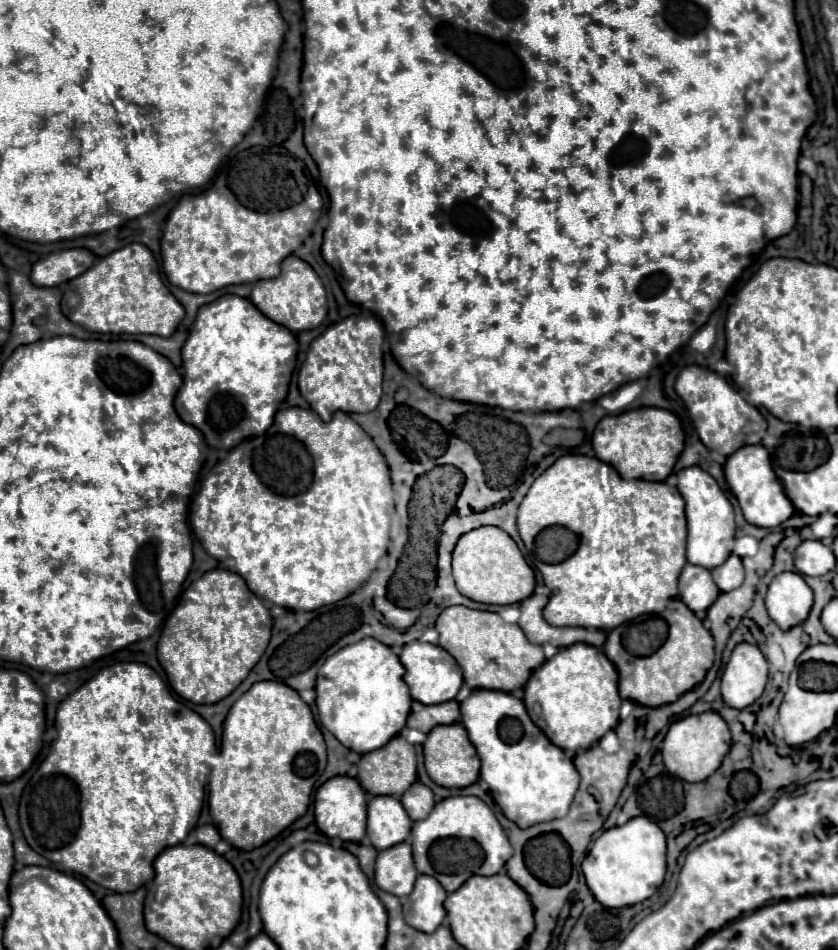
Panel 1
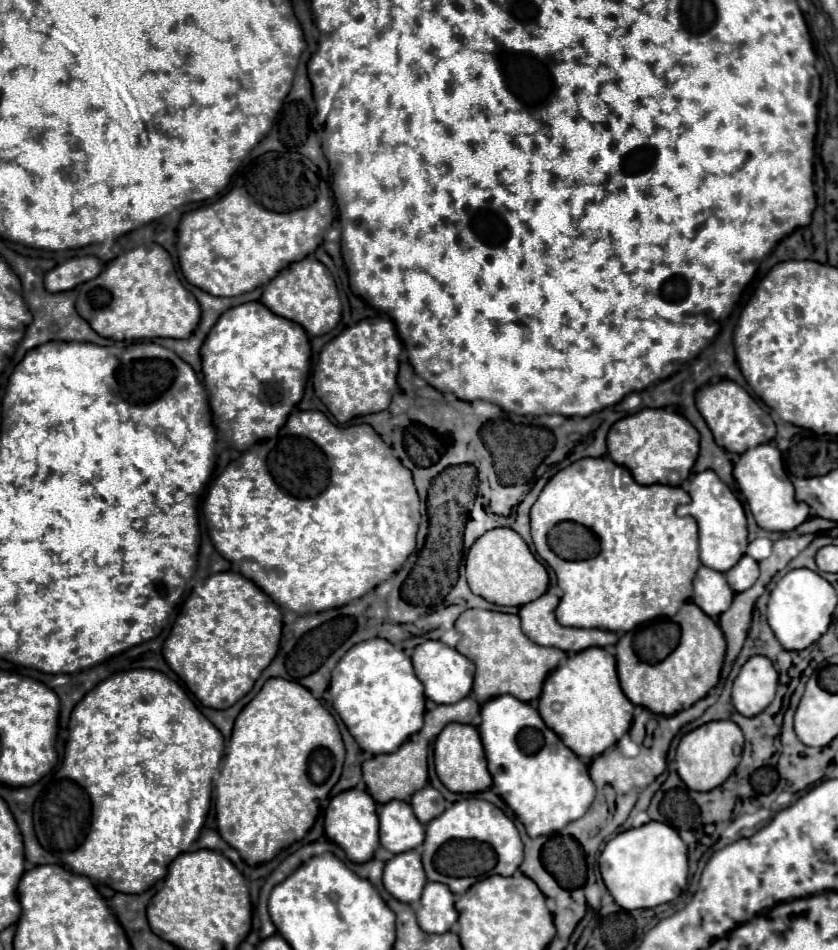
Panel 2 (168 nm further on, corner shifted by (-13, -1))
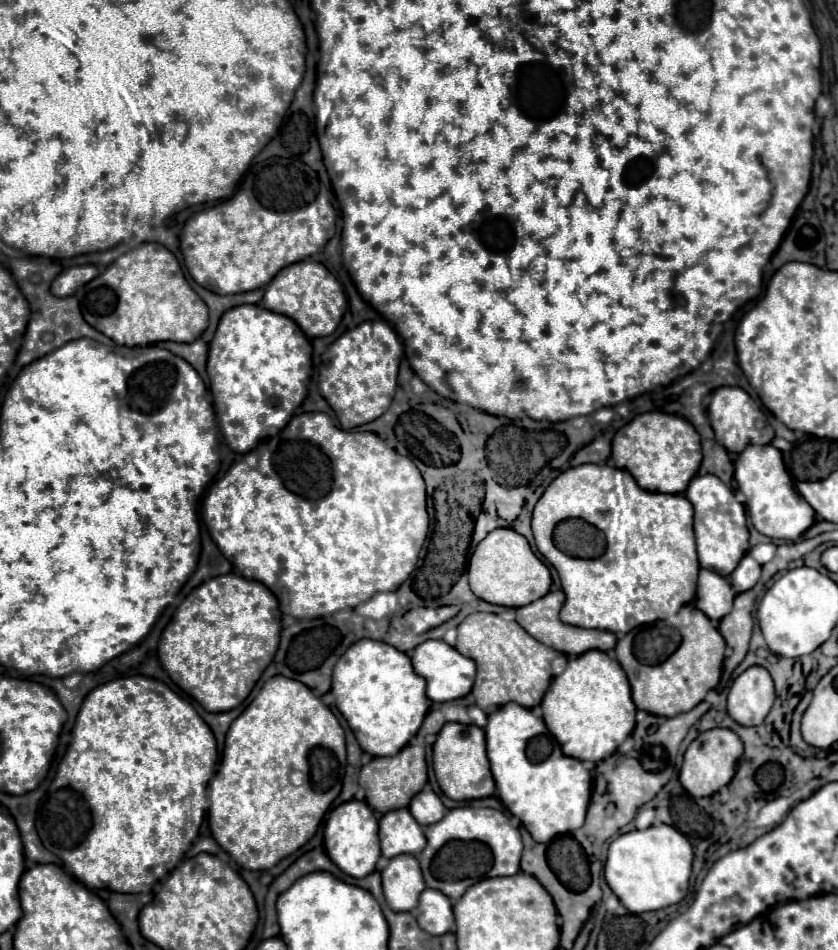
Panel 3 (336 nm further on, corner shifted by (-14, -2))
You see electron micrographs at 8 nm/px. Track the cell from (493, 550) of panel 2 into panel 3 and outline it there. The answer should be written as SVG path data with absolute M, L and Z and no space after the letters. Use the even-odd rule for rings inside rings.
M495 529L477 545L469 559L469 585L479 599L517 609L541 599L549 591L551 573L547 565L531 551L523 535L513 529Z

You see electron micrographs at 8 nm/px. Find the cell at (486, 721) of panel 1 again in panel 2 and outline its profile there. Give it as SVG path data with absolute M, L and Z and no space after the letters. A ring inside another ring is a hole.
M510 694L488 700L482 706L480 738L492 774L491 790L513 810L530 838L558 832L586 814L594 800L586 764L558 740L530 704Z

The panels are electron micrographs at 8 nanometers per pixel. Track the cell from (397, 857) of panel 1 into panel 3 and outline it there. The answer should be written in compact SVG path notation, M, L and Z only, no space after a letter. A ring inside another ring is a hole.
M399 855L383 869L383 893L387 905L395 911L411 911L419 903L419 895L425 889L421 865L413 855Z

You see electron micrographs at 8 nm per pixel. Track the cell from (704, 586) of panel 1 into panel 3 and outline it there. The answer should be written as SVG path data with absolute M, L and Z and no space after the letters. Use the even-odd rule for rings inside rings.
M711 569L699 571L697 581L695 605L699 607L709 619L719 621L730 613L736 592L726 577Z

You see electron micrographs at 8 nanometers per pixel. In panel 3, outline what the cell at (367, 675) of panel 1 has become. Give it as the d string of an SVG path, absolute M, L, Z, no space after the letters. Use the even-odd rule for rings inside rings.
M361 639L343 653L333 669L331 693L361 749L373 757L399 753L399 749L419 731L431 705L425 695L425 681L413 671L407 653L373 639Z

